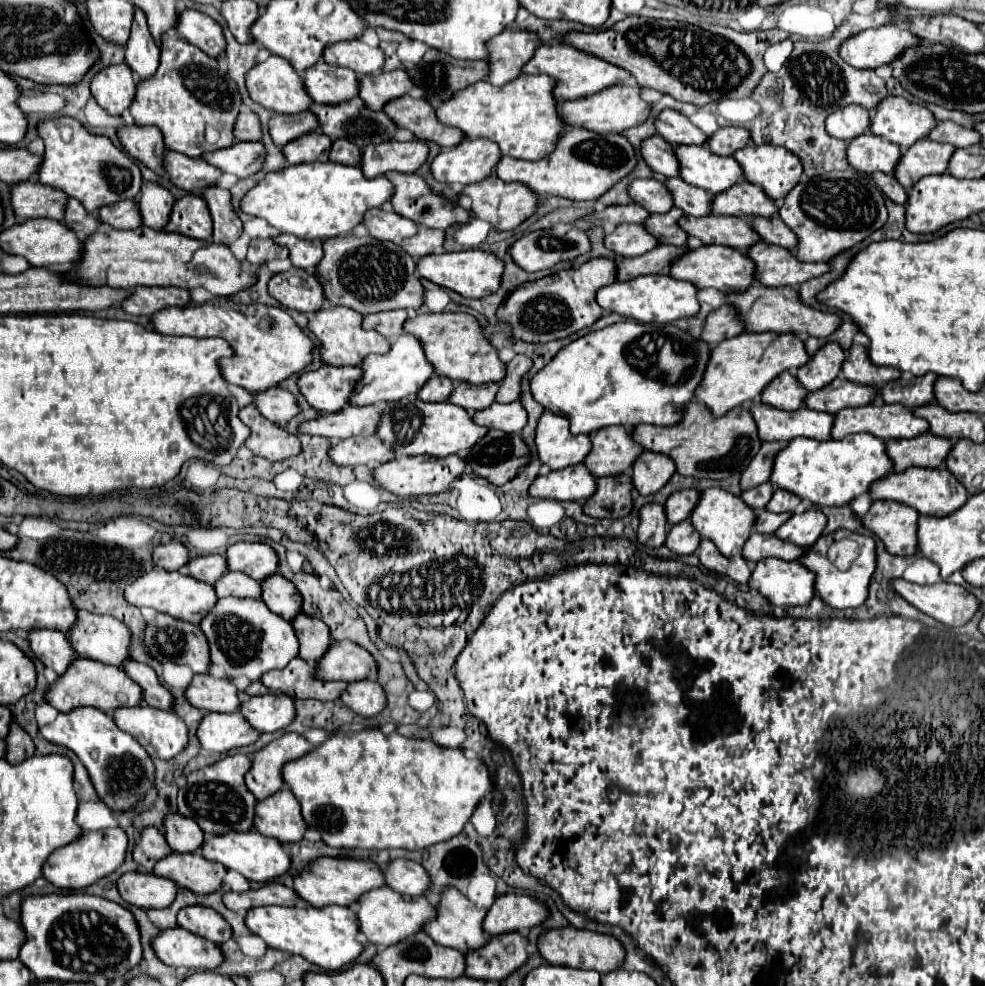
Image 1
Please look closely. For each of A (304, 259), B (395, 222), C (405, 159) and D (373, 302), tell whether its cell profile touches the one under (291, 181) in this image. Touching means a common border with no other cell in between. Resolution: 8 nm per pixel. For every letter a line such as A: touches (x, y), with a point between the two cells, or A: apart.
A: touches (302, 238)
B: touches (372, 209)
C: touches (369, 177)
D: touches (332, 236)

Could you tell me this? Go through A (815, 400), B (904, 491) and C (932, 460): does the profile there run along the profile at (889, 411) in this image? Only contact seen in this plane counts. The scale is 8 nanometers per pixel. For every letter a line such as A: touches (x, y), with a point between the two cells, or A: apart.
A: touches (856, 406)
B: apart
C: touches (907, 438)

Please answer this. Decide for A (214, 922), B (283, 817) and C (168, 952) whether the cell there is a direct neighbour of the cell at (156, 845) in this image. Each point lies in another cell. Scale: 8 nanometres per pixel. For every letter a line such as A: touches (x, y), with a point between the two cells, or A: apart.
A: apart
B: apart
C: apart

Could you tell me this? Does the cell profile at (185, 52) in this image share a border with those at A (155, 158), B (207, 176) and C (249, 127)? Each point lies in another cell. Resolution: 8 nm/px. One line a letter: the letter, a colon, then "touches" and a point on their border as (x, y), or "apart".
A: touches (159, 130)
B: touches (185, 154)
C: touches (234, 126)

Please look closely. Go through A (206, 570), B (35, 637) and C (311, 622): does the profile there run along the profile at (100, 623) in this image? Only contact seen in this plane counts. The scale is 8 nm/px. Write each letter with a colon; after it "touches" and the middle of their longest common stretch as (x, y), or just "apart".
A: apart
B: touches (69, 643)
C: apart

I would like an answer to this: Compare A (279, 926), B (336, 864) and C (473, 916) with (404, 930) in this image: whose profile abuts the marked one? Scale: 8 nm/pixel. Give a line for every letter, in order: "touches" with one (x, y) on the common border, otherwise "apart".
A: touches (356, 920)
B: touches (367, 891)
C: touches (432, 918)

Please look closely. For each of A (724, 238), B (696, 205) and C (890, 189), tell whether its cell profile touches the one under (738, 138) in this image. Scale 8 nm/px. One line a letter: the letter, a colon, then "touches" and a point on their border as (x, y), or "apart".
A: apart
B: apart
C: apart

